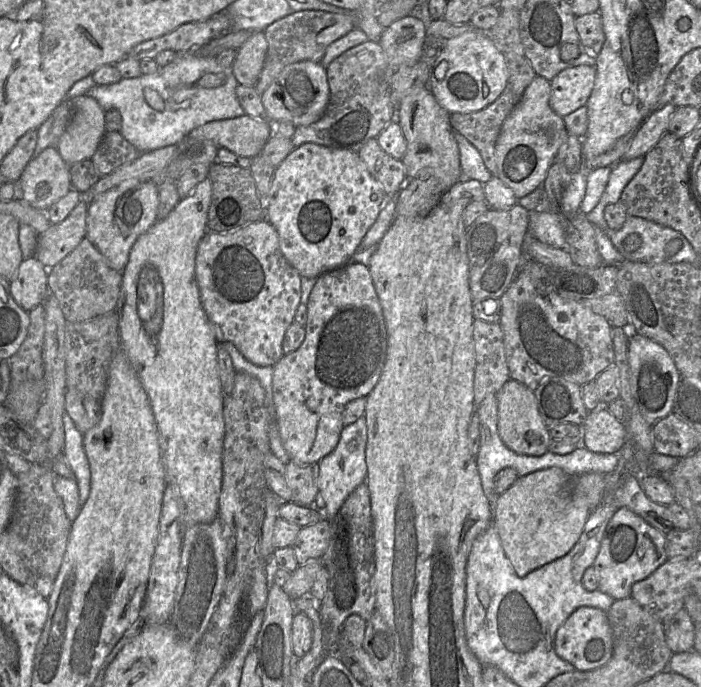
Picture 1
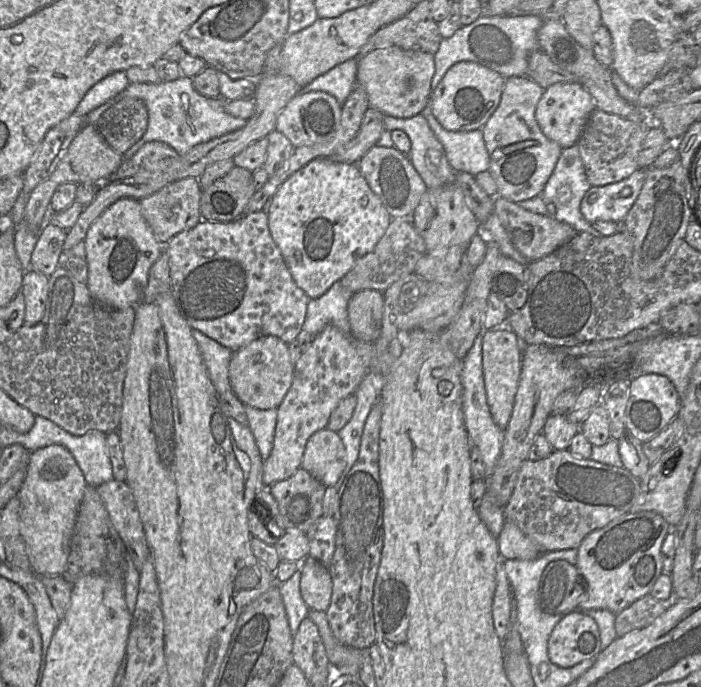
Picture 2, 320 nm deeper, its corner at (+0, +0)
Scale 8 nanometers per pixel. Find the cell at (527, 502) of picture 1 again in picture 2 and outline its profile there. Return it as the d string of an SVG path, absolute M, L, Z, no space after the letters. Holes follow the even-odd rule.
M508 520L497 538L497 544L502 559L531 560L540 555L540 548Z

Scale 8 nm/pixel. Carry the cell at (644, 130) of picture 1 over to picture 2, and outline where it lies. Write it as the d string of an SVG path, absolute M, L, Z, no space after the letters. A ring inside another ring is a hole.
M598 108L593 111L577 142L591 186L619 182L640 168L636 162L640 133L649 123L653 122L634 122Z

